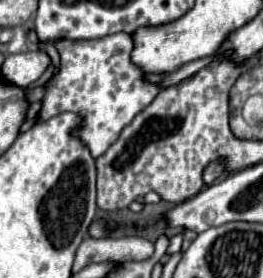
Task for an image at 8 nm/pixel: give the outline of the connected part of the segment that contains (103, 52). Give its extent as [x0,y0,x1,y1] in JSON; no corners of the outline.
[37,32,163,158]

